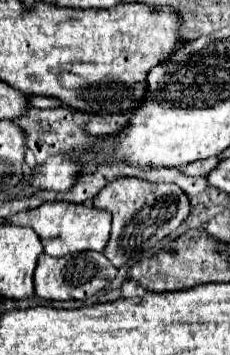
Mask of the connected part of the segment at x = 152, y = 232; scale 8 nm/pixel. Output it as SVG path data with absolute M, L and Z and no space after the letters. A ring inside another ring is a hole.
M115 178L111 180L95 198L93 204L97 208L105 208L113 214L111 238L103 254L113 262L113 266L121 268L125 262L135 258L137 254L153 248L159 240L169 236L173 230L181 226L181 222L189 216L191 204L187 194L171 182L147 182L139 178Z

